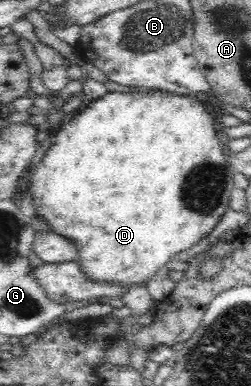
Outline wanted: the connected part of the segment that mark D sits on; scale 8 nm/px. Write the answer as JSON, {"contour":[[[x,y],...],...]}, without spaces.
{"contour":[[[153,90],[129,93],[108,91],[104,96],[92,100],[78,114],[71,115],[52,135],[52,145],[43,155],[43,160],[37,164],[31,176],[24,176],[19,197],[26,196],[23,191],[29,192],[31,206],[35,210],[34,216],[41,216],[51,228],[51,233],[61,236],[72,246],[77,246],[73,263],[84,274],[84,280],[89,284],[108,284],[109,288],[125,288],[126,291],[143,288],[157,272],[166,269],[167,262],[206,239],[230,208],[229,196],[235,187],[233,172],[227,166],[225,148],[217,136],[216,122],[217,119],[209,109],[193,95],[173,95]]]}

